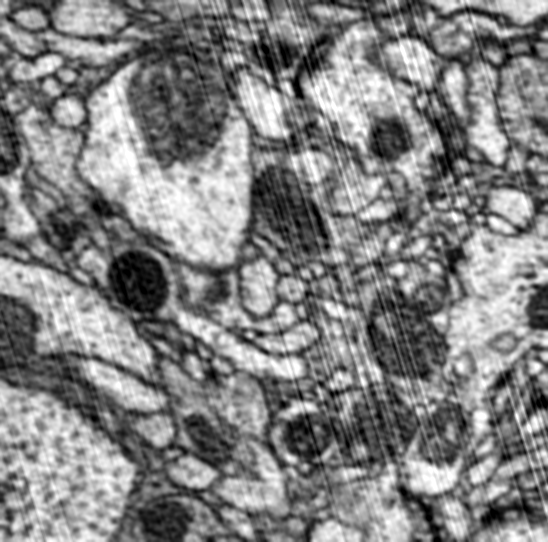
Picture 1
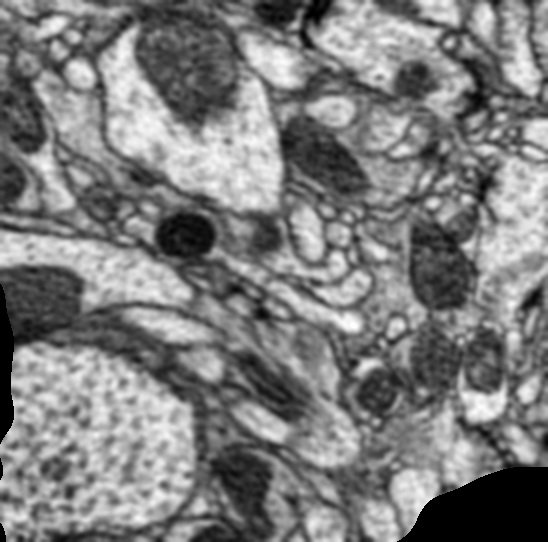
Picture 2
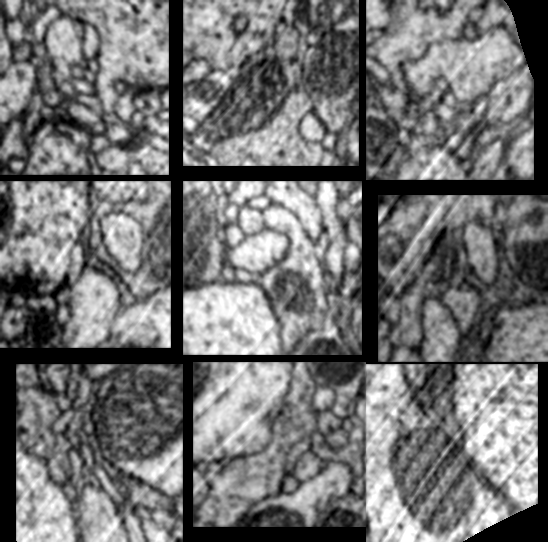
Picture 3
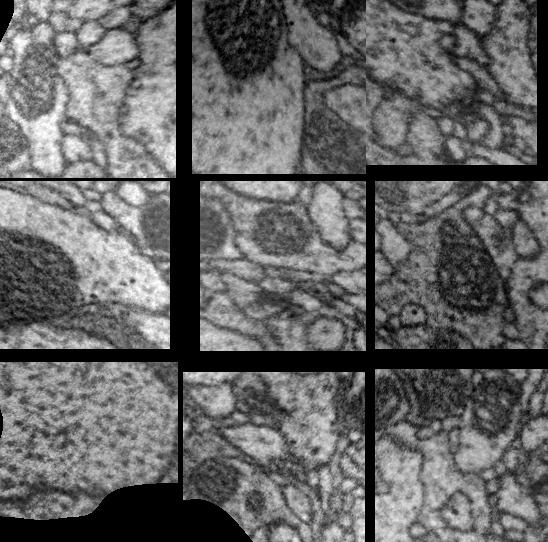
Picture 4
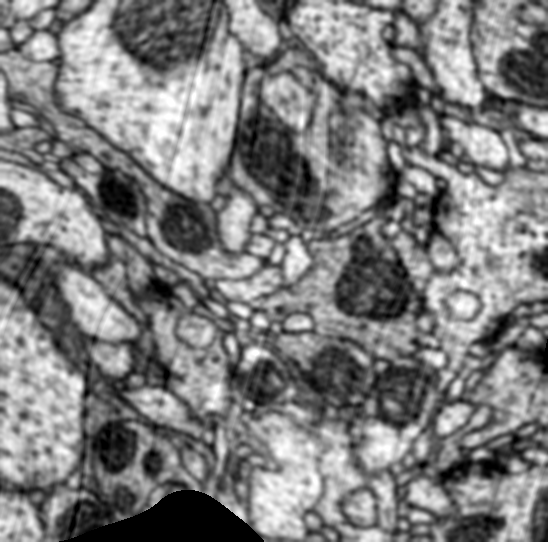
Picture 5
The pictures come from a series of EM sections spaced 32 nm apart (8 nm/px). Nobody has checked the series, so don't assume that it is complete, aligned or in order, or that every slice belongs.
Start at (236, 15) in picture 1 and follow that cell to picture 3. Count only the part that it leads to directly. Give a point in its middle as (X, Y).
(25, 368)

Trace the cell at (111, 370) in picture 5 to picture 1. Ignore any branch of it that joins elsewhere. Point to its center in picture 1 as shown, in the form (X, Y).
(157, 429)

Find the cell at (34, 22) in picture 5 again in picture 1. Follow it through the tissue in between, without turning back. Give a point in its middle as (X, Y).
(67, 76)

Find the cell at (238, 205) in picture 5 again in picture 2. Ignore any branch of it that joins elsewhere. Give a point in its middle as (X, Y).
(307, 226)

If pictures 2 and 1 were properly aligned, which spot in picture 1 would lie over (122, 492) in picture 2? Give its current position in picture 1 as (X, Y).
(56, 524)

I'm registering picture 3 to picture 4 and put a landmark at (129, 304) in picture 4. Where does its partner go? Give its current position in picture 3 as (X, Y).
(405, 381)

